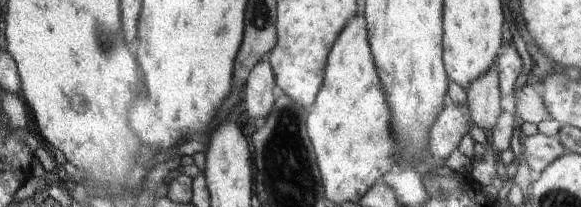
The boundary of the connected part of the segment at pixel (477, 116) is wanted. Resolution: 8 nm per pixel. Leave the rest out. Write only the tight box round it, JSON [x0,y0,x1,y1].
[466,68,502,131]

